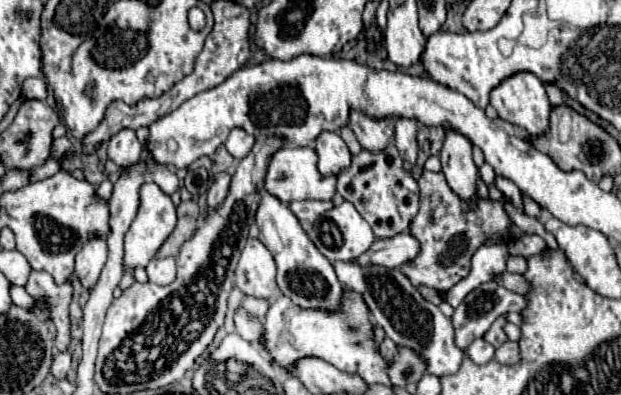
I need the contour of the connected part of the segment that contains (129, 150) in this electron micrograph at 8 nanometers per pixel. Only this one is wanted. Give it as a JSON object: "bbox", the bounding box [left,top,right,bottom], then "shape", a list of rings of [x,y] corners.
{"bbox":[108,130,142,168],"shape":[[[120,130],[108,142],[108,158],[116,162],[120,168],[128,168],[140,160],[142,144],[138,142],[134,130]]]}

